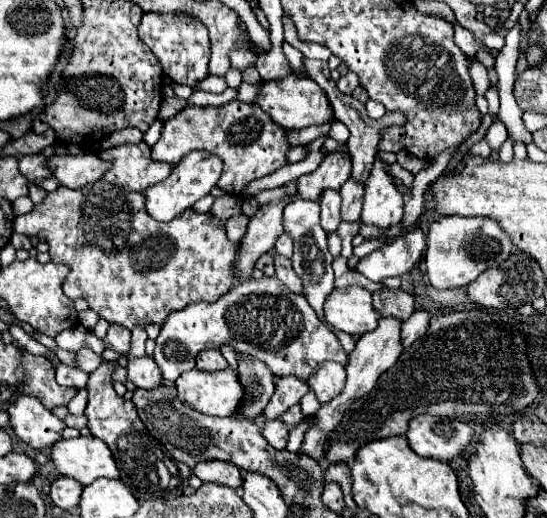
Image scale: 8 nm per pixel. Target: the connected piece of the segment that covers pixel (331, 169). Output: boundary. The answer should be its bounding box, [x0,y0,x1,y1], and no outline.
[297,153,351,201]

